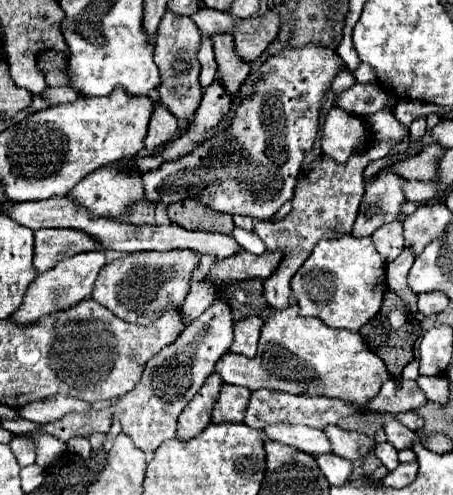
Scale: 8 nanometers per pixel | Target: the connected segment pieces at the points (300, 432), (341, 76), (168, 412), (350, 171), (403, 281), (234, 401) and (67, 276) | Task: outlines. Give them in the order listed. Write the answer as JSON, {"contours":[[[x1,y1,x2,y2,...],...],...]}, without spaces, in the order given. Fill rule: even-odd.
{"contours":[[[277,424,273,428,263,428,267,438,279,440,287,446,293,446,301,452,319,456,319,454,333,454,331,442,325,436,323,430,317,428,305,428,305,426,293,426,293,424]],[[345,66,345,70,337,72,337,76,333,78,333,82,331,82,331,88,333,88,333,94,335,94,335,96,339,96,339,94,343,92,343,88,349,88,349,86,353,86,353,84,355,84,355,78,351,76,349,68]],[[217,300,197,320,193,320,193,324,189,324,173,344,165,346,147,362,139,384,113,404,113,418,121,422,123,432,137,444,137,448,143,452,155,452,165,440,175,438,177,416,205,384,207,376,213,374,215,362,231,344,233,318,229,316,229,308]],[[375,142,369,150,365,150,365,154,357,154,351,156,349,164,345,166,337,166,333,164,333,160,329,160,327,156,319,156,315,158,311,164,307,164,301,172,299,172,299,182,295,186,295,196,293,196,293,210,289,216,285,216,283,220,269,220,269,222,255,222,255,232,259,234,259,238,263,240,263,244,267,246,267,250,281,250,285,252,285,260,281,260,281,268,263,282,265,286,265,300,269,304,269,308,275,310,283,310,289,306,289,296,291,296,291,278,295,276,295,272,303,266,303,262,309,258,309,254,313,252,315,244,323,238,341,238,343,234,349,234,357,216,357,208,363,196,363,168,377,158,385,158,389,152,393,150,393,142],[341,170,347,172,347,190,343,186,343,194,341,198,333,200,333,176,341,176]],[[405,248,395,262,387,264,387,284,389,284,391,290,395,290,405,300,413,320,419,320,417,306,415,306,417,304,417,296,413,292,409,292,409,286,407,286,407,272,409,272,413,260,415,260,413,252,409,248]],[[221,384,219,398,211,412,211,424,223,424,223,422,243,422,245,418,245,406,249,402,251,392,241,386,229,386]],[[93,250,93,252,81,252,71,256,69,260,63,260,63,264,39,274,27,288,25,298,21,308,13,314,13,320,19,324,27,324,27,322,35,322,45,314,53,314,57,310,65,310,75,306,77,302,85,300,91,296,91,288,97,280,99,270,105,266,105,254,101,250]]]}

